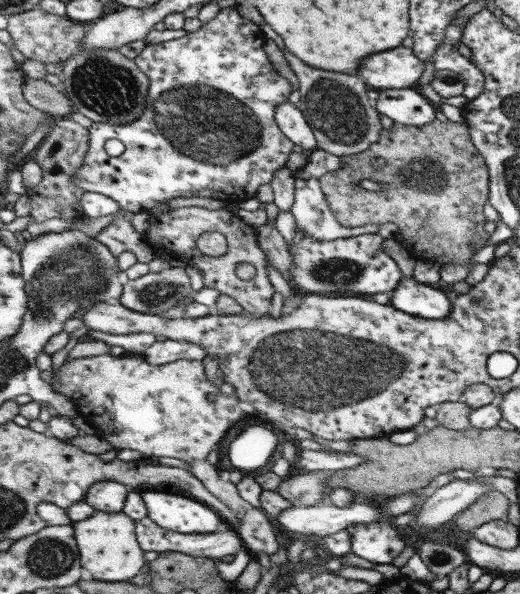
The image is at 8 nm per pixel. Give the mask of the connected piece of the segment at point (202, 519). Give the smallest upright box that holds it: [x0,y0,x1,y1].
[142,490,226,534]

